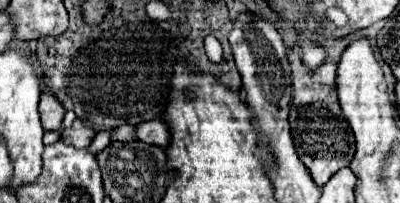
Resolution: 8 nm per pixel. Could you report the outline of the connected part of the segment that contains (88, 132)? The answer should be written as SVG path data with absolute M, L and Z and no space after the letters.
M76 119L70 129L62 131L62 137L66 137L66 141L70 141L70 145L74 145L78 149L88 147L92 143L94 135L96 135L96 131L82 119Z

